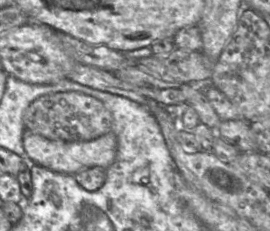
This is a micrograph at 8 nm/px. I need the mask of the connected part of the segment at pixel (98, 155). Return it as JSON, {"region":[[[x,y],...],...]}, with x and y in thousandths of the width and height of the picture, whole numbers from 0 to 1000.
{"region":[[[93,558],[85,576],[85,632],[100,671],[126,706],[200,745],[281,753],[304,732],[337,723],[370,723],[389,736],[400,732],[426,697],[433,597],[415,567],[404,567],[344,606],[244,615],[185,606]]]}

